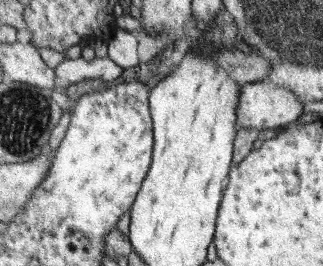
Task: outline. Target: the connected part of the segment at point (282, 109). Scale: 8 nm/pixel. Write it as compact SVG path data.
M256 81L243 84L243 98L240 98L238 129L248 128L254 132L269 134L296 122L304 113L304 102L291 89L274 82Z

